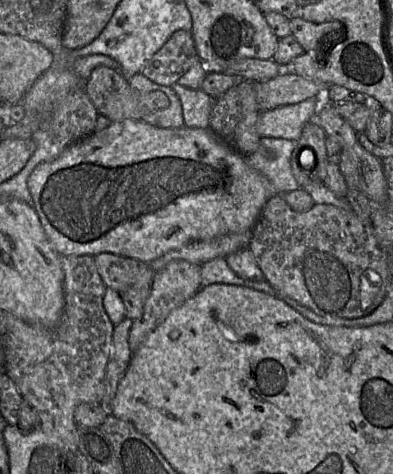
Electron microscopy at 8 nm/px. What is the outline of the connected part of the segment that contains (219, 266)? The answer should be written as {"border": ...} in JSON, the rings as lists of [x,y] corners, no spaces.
{"border":[[[215,258],[201,265],[201,288],[223,283],[249,287],[273,296],[276,290],[264,279],[253,281],[239,277],[227,264],[225,258]]]}

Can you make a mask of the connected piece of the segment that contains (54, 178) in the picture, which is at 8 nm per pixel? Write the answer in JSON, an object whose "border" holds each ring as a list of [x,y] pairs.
{"border":[[[122,120],[113,122],[109,127],[95,131],[88,137],[69,144],[54,160],[38,165],[28,179],[28,188],[32,197],[32,206],[37,212],[43,230],[61,256],[96,256],[101,253],[112,253],[133,258],[141,262],[151,261],[165,255],[171,250],[184,246],[198,246],[201,242],[209,242],[217,236],[253,232],[265,204],[277,195],[276,190],[254,168],[250,167],[245,157],[216,137],[208,128],[181,127],[178,129],[160,128],[143,120]]]}

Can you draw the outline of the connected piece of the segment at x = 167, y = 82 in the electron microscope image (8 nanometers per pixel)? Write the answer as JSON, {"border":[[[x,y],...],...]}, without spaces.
{"border":[[[178,30],[143,66],[141,72],[162,86],[172,86],[198,61],[192,32]]]}

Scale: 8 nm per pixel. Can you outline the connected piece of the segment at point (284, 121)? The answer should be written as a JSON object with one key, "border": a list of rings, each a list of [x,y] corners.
{"border":[[[317,97],[261,112],[256,131],[265,138],[299,140],[304,126],[312,122],[317,112]]]}

